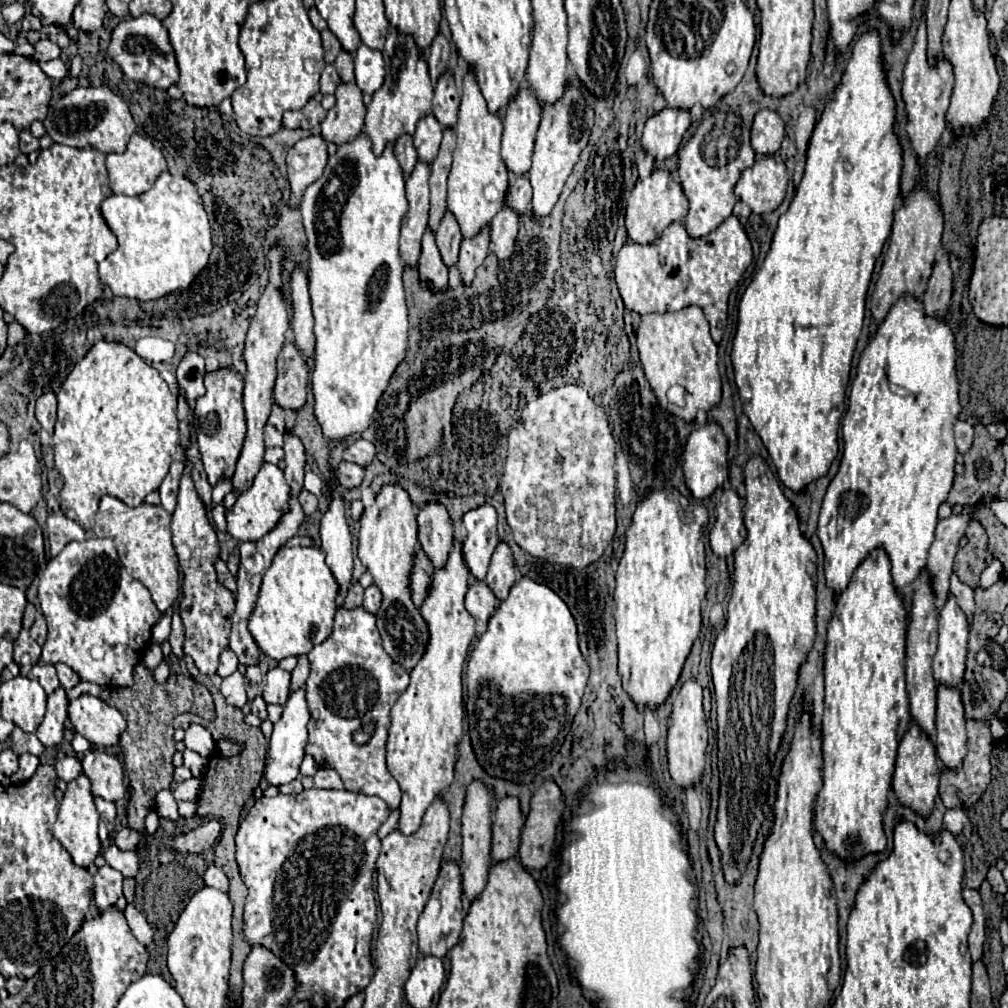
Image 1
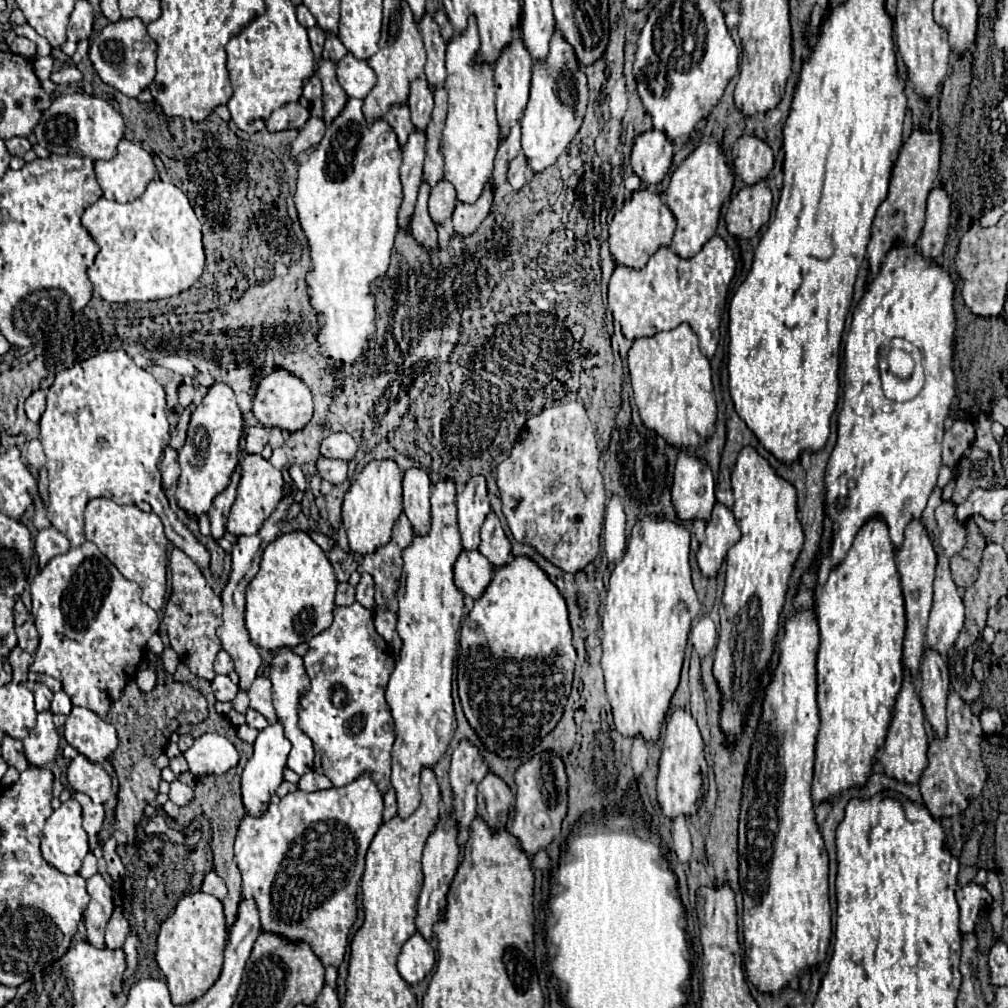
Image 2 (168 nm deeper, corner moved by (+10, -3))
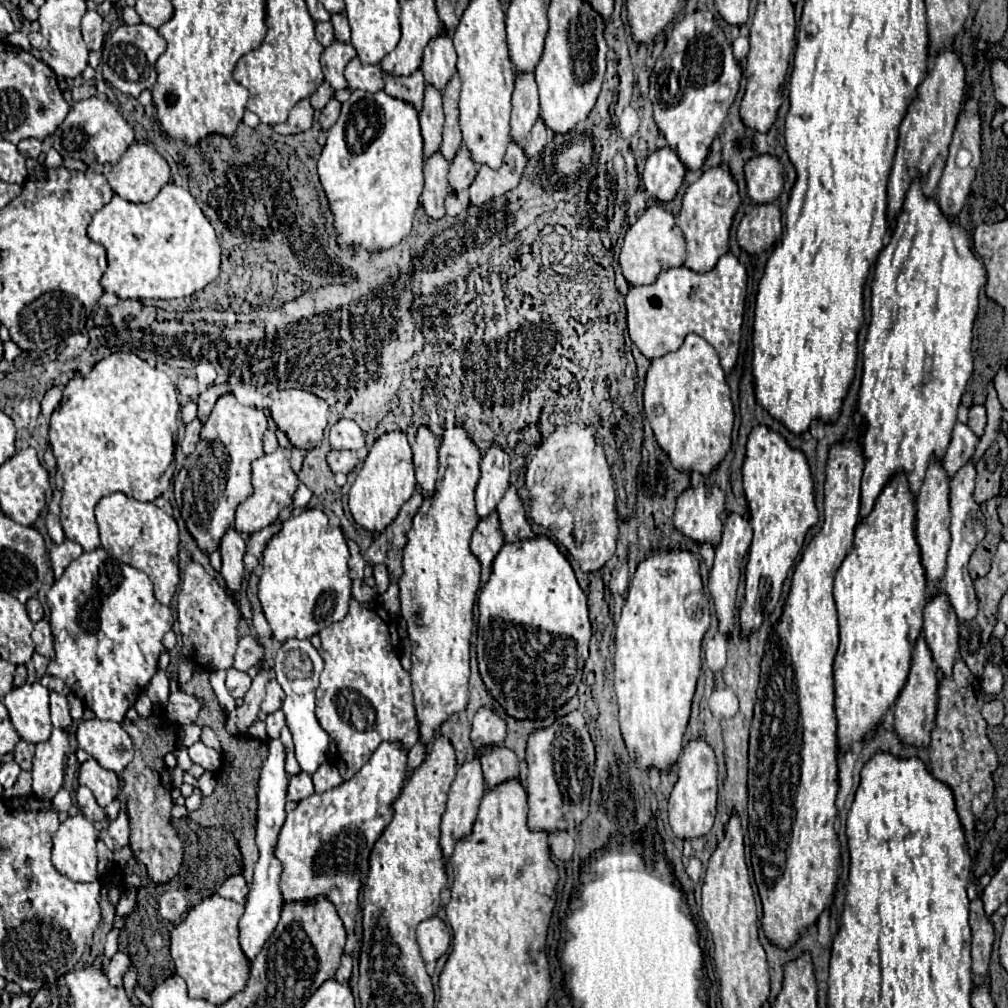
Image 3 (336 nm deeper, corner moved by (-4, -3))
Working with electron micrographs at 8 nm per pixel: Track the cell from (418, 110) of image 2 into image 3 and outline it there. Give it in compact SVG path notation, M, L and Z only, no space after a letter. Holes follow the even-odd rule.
M440 33L434 41L424 49L422 67L426 83L432 83L438 91L444 91L450 77L456 73L456 53L452 47L452 39L446 33Z

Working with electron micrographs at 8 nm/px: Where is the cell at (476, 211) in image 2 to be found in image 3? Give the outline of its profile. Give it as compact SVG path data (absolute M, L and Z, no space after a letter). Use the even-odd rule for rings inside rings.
M510 143L504 155L504 163L498 171L492 171L490 167L480 167L474 183L468 189L470 205L482 207L484 203L502 197L506 191L514 189L522 179L524 167L526 167L526 155L522 147Z

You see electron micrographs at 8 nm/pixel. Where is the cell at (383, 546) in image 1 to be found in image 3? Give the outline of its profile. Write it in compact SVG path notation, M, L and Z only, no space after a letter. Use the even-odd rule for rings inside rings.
M402 431L386 433L368 451L364 467L350 489L348 497L350 513L354 521L368 533L372 535L382 533L384 527L388 527L388 523L396 519L396 511L400 511L400 507L412 497L412 487L416 487L416 479L414 479L410 443Z

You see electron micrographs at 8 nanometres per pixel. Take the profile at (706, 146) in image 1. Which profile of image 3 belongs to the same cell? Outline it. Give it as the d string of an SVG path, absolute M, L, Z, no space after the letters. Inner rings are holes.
M726 165L706 169L700 175L700 179L688 185L682 199L680 215L678 215L678 225L686 237L688 255L686 255L684 265L688 269L696 273L706 273L716 265L718 257L728 251L728 235L730 235L732 219L738 205L740 205L738 183Z

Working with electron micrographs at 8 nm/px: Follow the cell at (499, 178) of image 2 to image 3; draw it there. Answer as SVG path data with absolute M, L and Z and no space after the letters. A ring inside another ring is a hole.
M534 75L516 77L516 87L512 95L512 119L510 137L514 143L522 143L538 119L538 87Z

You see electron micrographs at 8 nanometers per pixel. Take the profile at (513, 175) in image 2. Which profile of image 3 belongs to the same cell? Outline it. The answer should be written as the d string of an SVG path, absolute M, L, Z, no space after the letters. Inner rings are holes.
M538 119L538 121L536 121L536 125L532 127L532 131L530 131L528 139L522 143L522 145L524 145L522 149L524 149L526 157L530 159L530 157L534 157L536 153L540 153L540 151L544 149L546 141L548 141L548 131L546 131L546 127L544 127L542 119Z

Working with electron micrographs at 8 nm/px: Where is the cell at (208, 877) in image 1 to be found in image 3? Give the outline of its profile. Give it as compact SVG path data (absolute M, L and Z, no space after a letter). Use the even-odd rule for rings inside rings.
M232 875L222 883L222 887L218 889L218 895L226 899L234 899L236 903L244 903L248 895L248 885L242 875Z

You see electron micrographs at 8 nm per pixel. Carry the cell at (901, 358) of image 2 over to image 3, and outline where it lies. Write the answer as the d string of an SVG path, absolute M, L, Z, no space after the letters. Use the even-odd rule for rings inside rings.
M912 183L906 193L902 213L890 243L882 249L872 281L872 319L864 343L864 373L858 393L858 413L862 431L858 435L864 455L860 519L866 519L880 491L898 473L904 473L910 483L910 493L916 499L930 459L942 461L956 425L956 411L966 383L972 375L972 325L978 311L978 295L986 285L986 269L972 253L966 233L958 223L946 219L934 199L926 199L920 183ZM927 355L934 361L932 379L923 384Z

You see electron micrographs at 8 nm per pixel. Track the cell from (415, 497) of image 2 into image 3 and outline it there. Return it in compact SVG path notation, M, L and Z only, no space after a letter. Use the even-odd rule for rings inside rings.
M420 427L416 439L412 441L416 481L420 483L420 493L424 499L428 499L428 495L432 495L432 487L436 487L438 445L440 439L436 439L428 427Z

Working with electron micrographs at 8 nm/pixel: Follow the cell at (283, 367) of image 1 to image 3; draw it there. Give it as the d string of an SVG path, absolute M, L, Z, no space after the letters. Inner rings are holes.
M276 389L270 393L272 405L270 405L270 415L276 423L278 429L282 429L290 443L294 447L302 447L302 449L312 449L318 447L322 441L322 431L328 423L328 403L324 399L320 399L318 395L312 395L310 391L302 391L302 389Z

